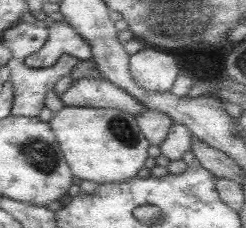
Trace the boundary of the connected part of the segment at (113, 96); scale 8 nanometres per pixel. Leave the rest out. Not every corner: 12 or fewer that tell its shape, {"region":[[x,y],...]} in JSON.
{"region":[[92,77],[73,81],[66,107],[147,109],[118,86]]}

